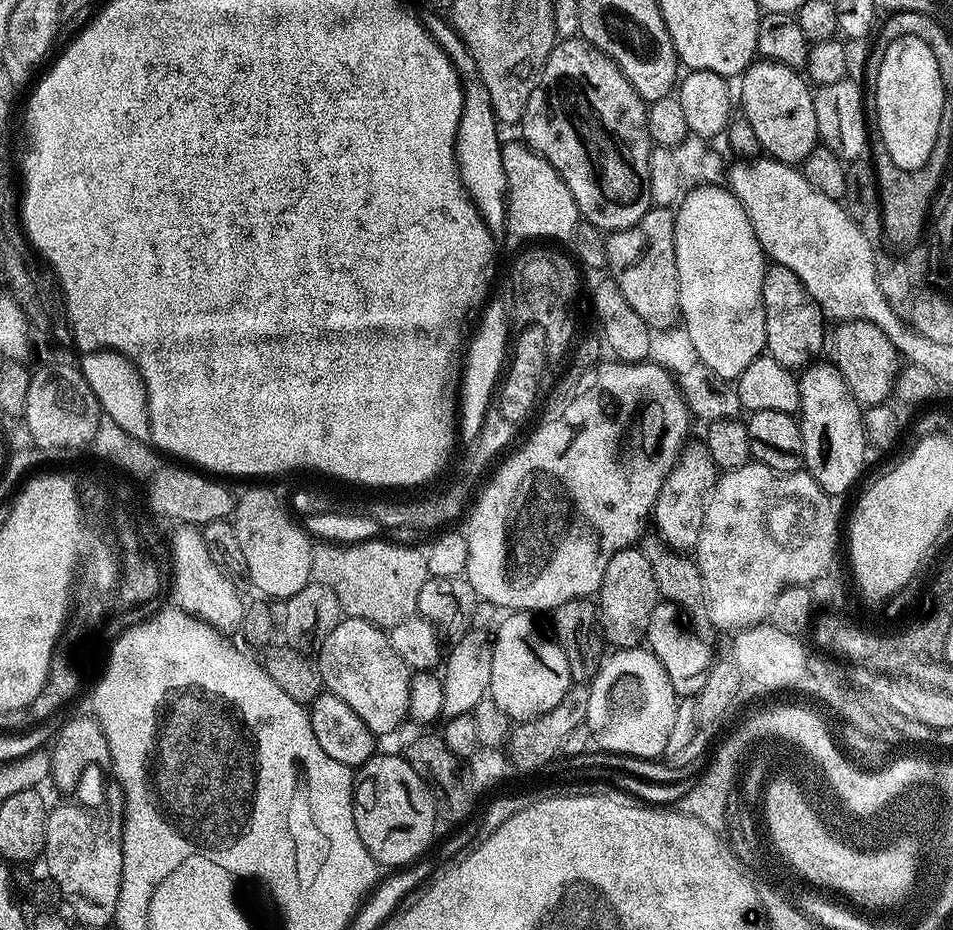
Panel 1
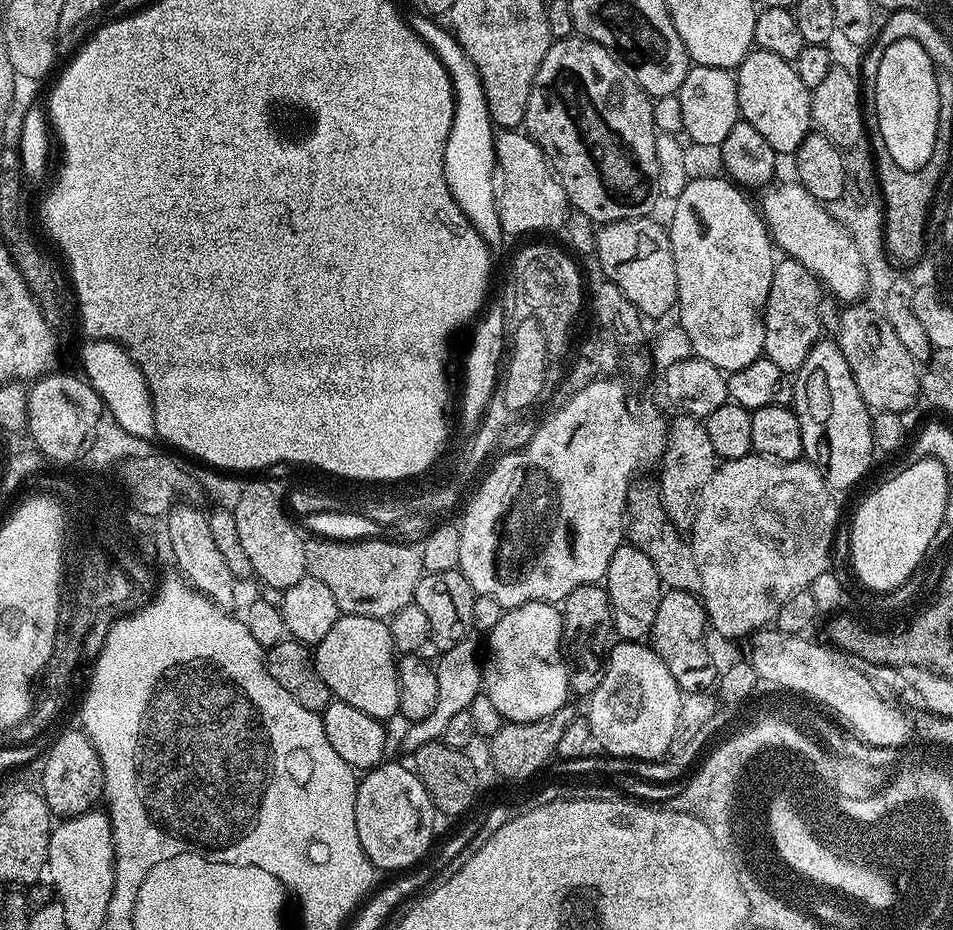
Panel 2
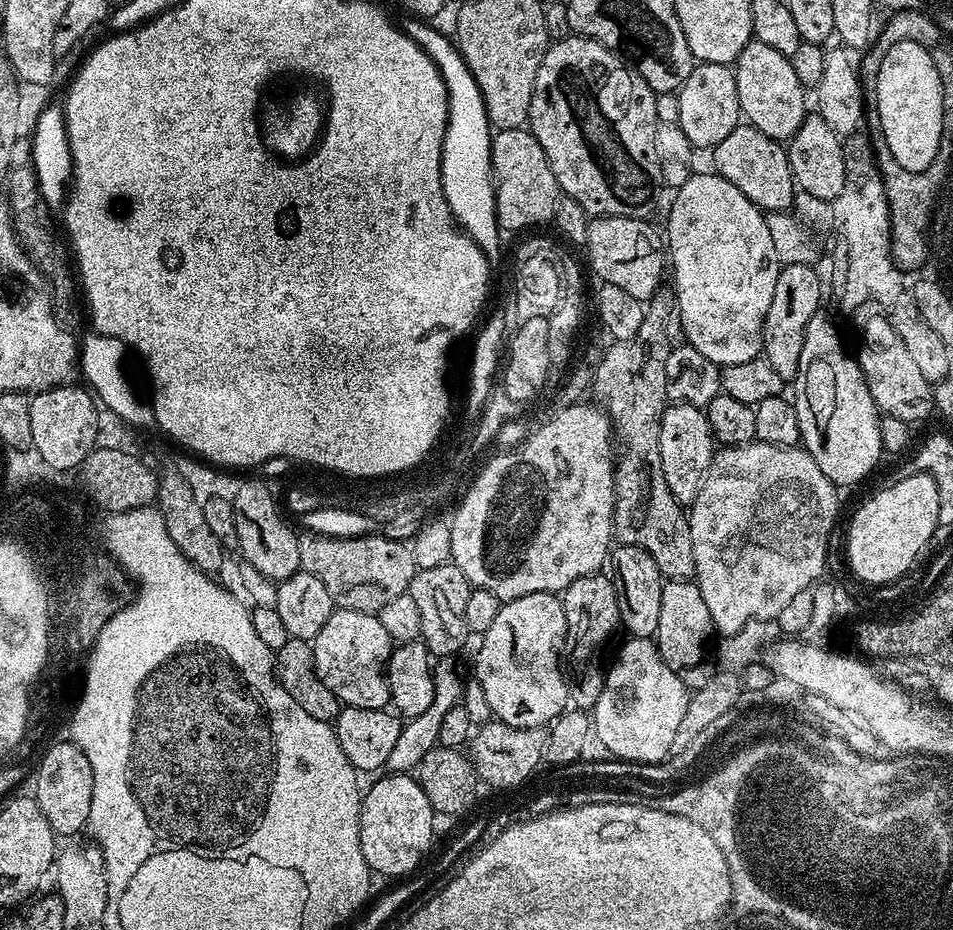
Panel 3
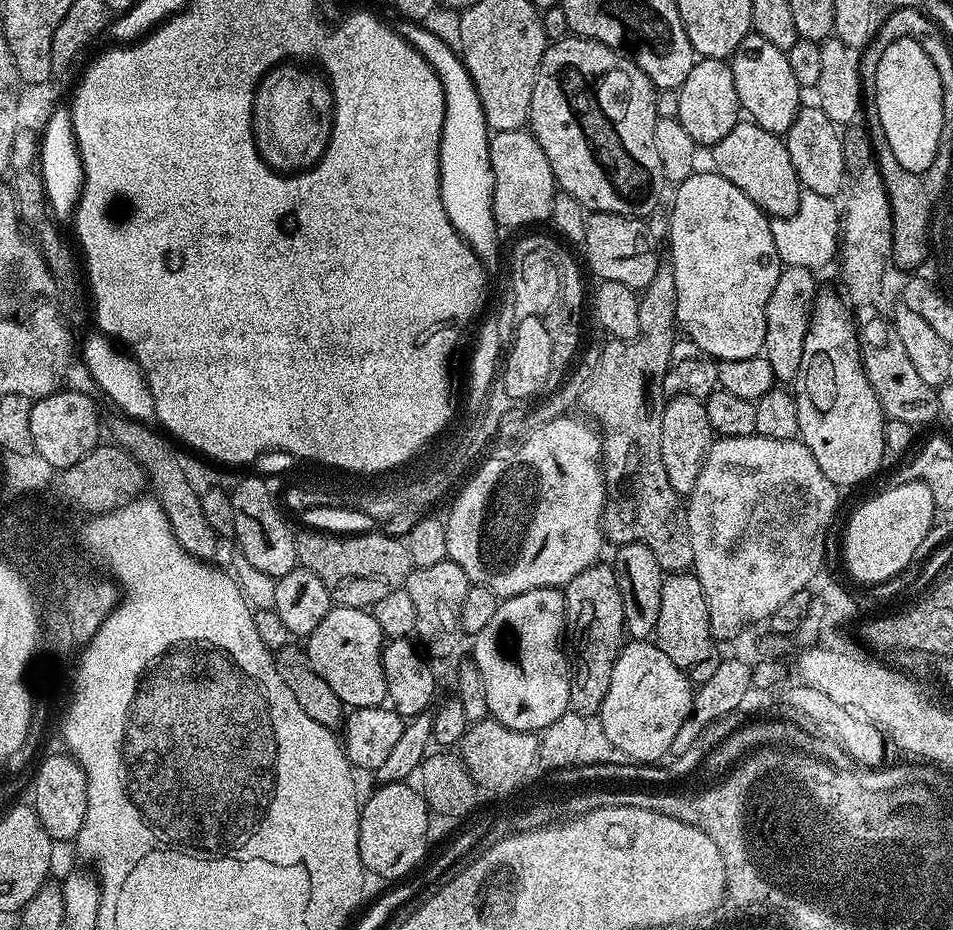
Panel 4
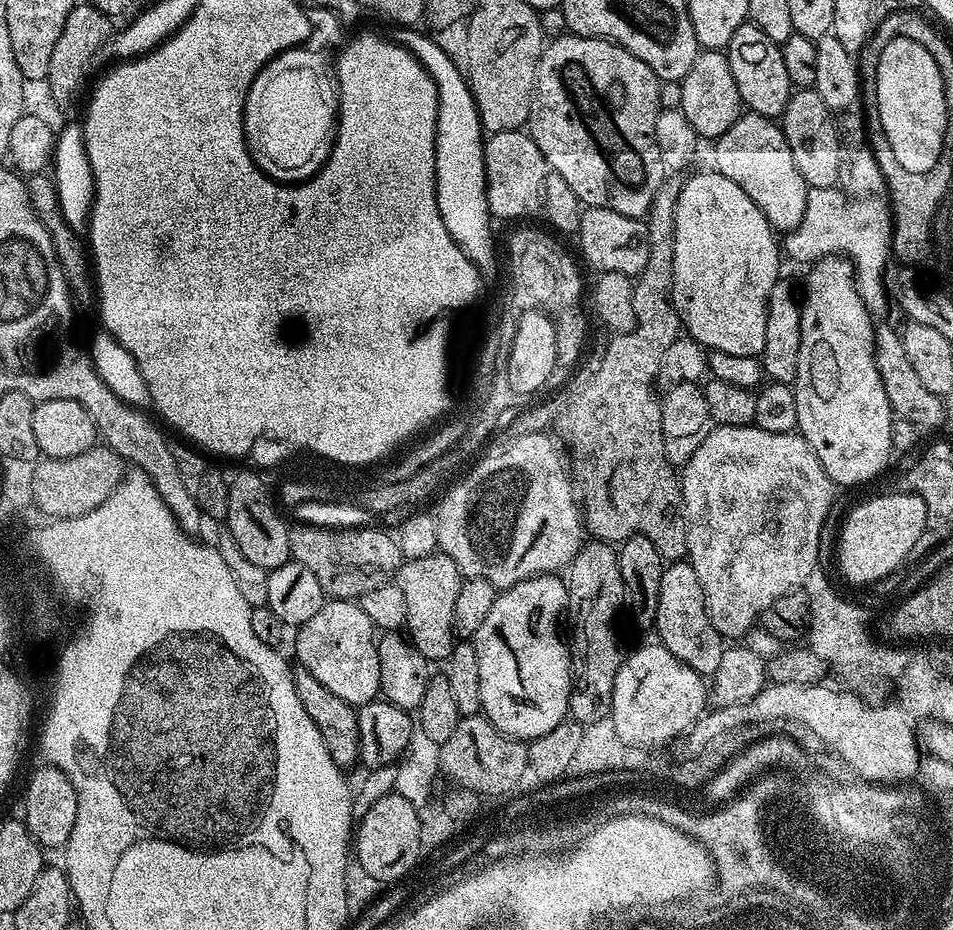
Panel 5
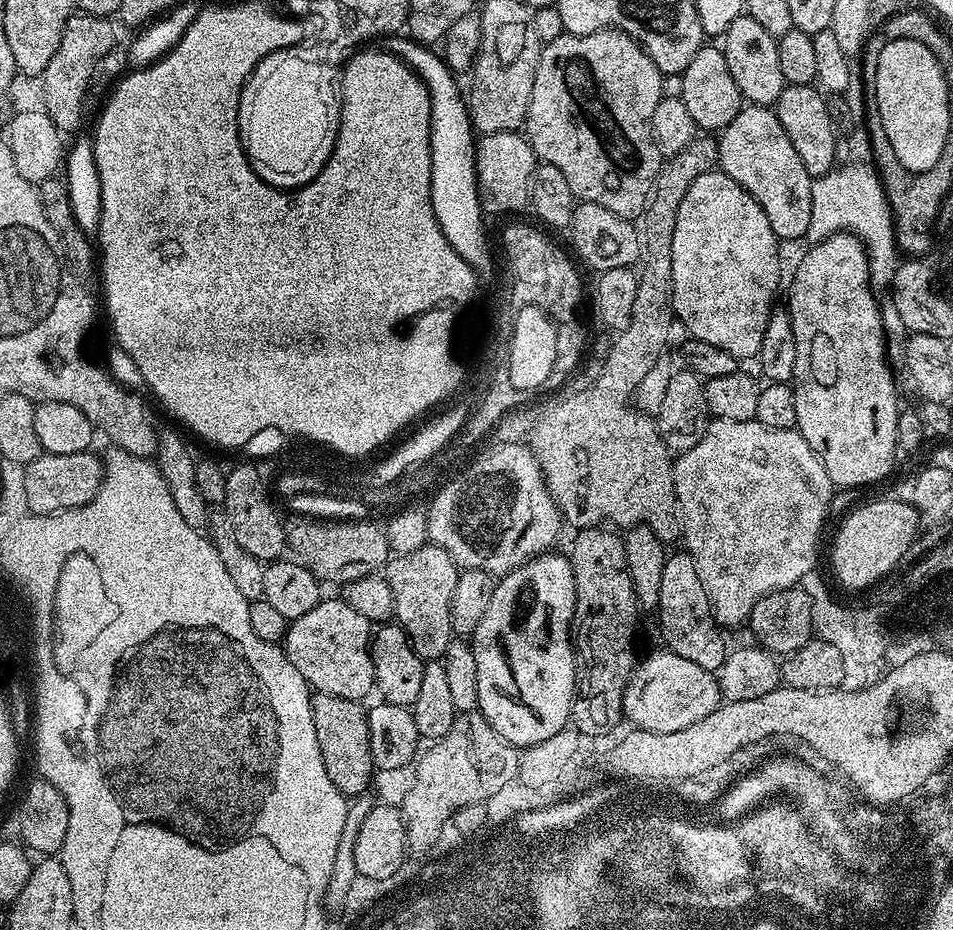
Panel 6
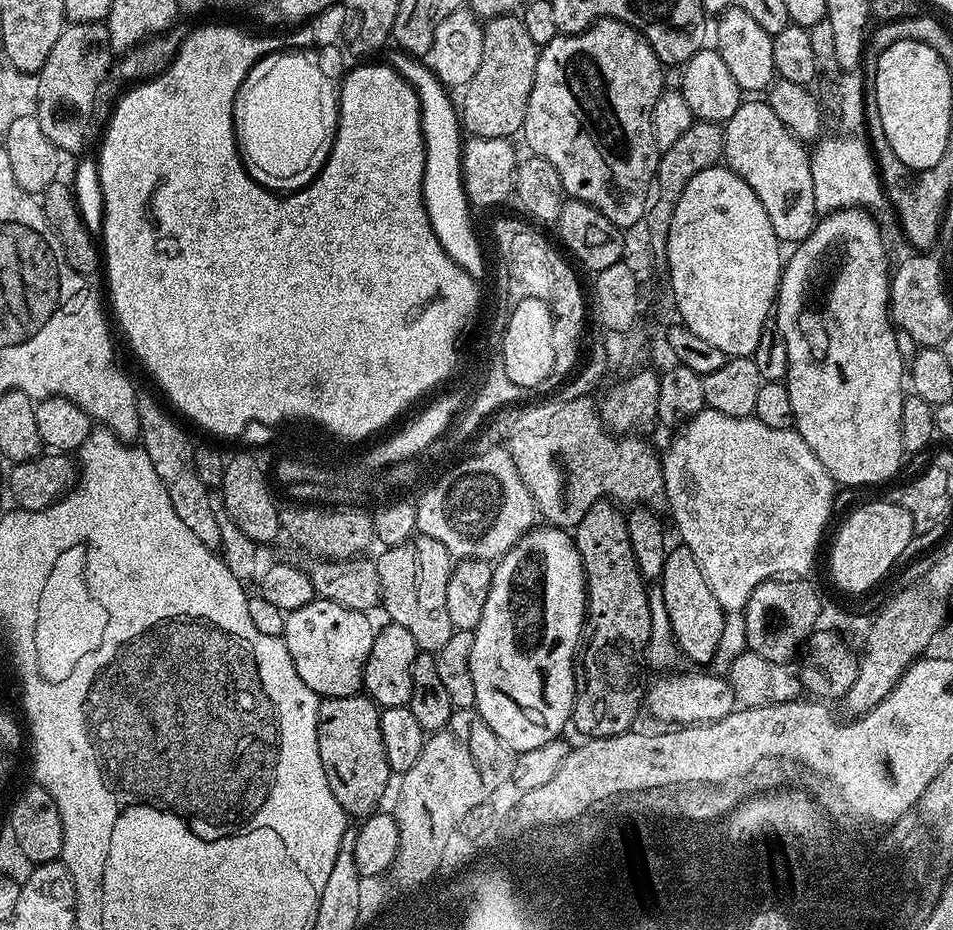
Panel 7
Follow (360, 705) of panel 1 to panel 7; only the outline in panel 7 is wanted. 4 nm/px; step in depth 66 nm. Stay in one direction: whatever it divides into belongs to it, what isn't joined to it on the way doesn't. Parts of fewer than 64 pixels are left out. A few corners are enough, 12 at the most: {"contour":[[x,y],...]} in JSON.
{"contour":[[311,600],[284,617],[298,678],[317,696],[355,696],[374,627]]}

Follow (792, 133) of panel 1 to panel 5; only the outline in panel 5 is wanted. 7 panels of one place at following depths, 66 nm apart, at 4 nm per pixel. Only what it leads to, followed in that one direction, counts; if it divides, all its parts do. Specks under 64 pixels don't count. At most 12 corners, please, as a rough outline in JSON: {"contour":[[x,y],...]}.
{"contour":[[746,22],[726,55],[741,105],[783,116],[794,89],[780,45]]}

